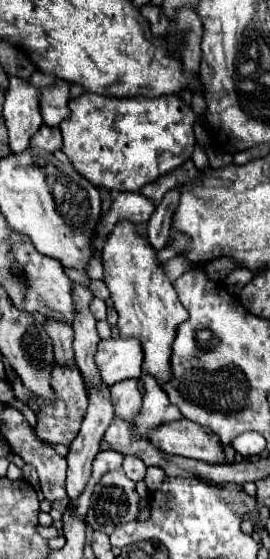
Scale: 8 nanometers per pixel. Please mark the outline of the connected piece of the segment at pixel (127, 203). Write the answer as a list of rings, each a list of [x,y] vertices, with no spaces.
[[[119,192],[109,212],[97,224],[99,238],[93,240],[93,248],[103,248],[103,240],[119,220],[129,220],[133,224],[147,224],[153,212],[155,212],[153,200],[143,196],[141,192]]]

